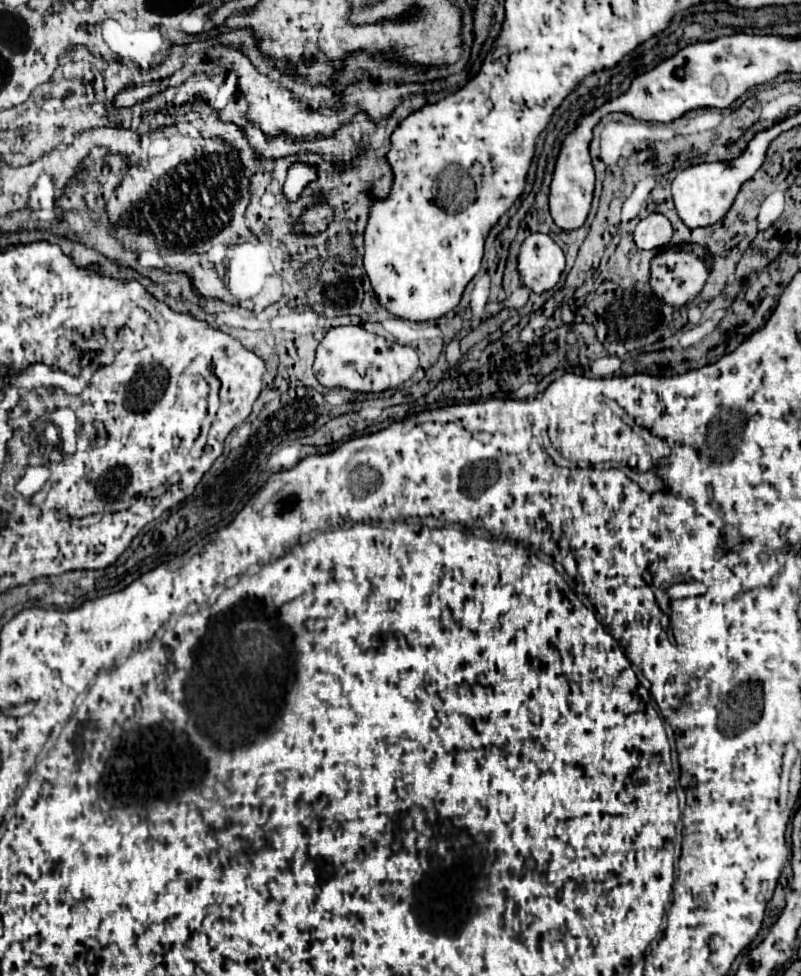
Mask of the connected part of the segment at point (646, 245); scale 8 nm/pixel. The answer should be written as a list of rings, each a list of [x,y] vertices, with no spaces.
[[[652,213],[642,219],[634,231],[634,241],[640,249],[658,249],[672,239],[672,225],[662,213]]]

